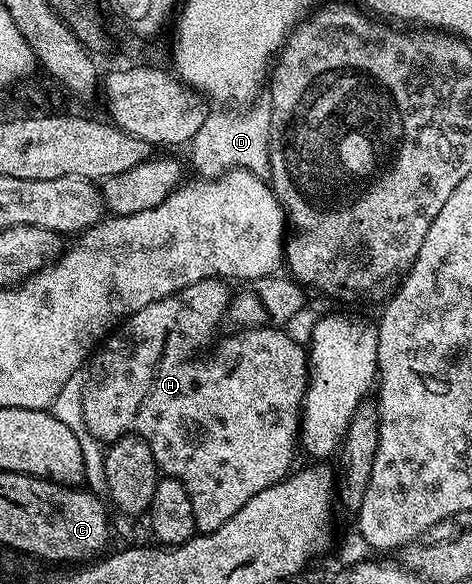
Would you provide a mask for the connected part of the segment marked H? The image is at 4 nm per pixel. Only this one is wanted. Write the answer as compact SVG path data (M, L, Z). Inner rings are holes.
M213 278L199 280L158 302L150 302L148 310L162 310L168 328L148 386L134 408L128 428L122 433L116 420L116 408L112 408L112 402L104 402L108 390L90 390L88 396L86 389L82 390L83 431L101 442L111 442L123 436L142 437L146 446L150 446L150 454L154 454L157 469L165 477L180 480L182 486L186 486L190 506L194 506L196 530L200 534L218 530L218 526L230 522L230 518L234 518L254 494L262 494L262 490L289 475L293 467L292 455L298 452L300 414L308 389L305 345L294 342L287 331L276 326L233 331L233 336L226 337L213 350L209 360L192 360L199 348L211 342L220 319L223 321L227 317L229 299L229 285L223 279Z

